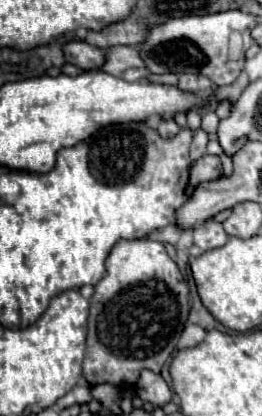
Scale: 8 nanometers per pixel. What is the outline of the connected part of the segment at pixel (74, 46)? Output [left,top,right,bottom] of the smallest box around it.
[62,41,106,71]

